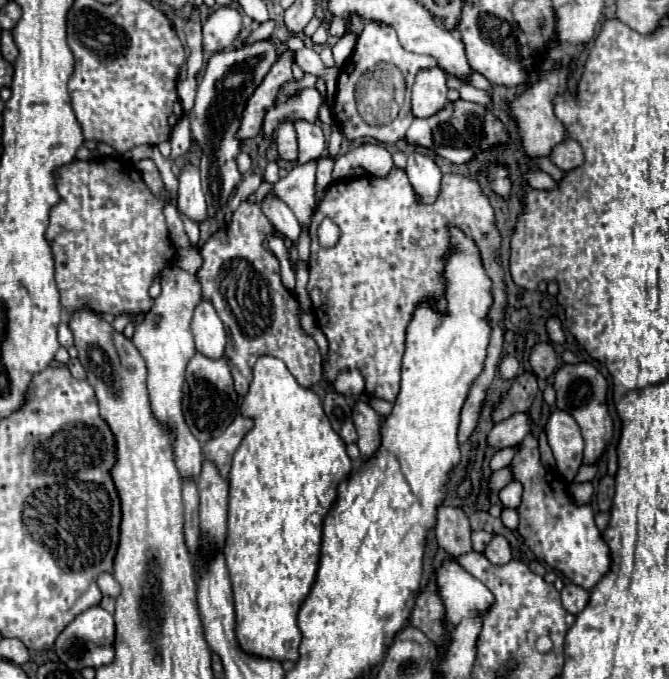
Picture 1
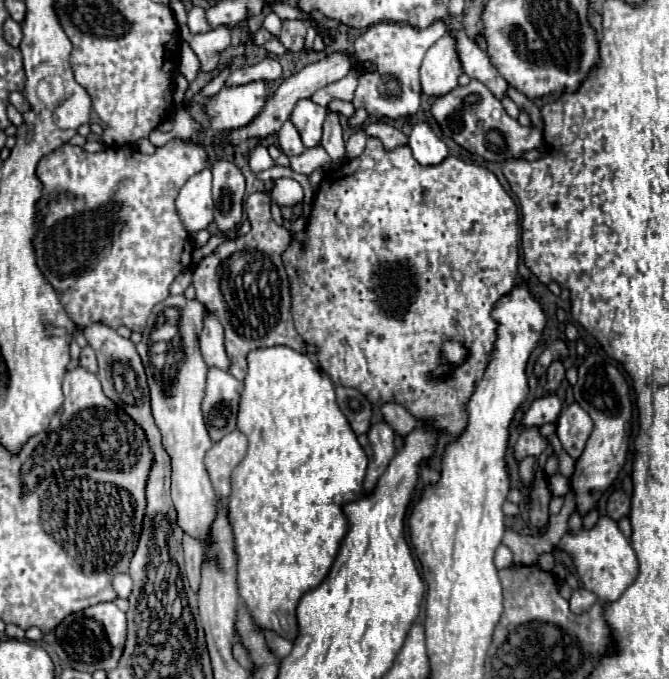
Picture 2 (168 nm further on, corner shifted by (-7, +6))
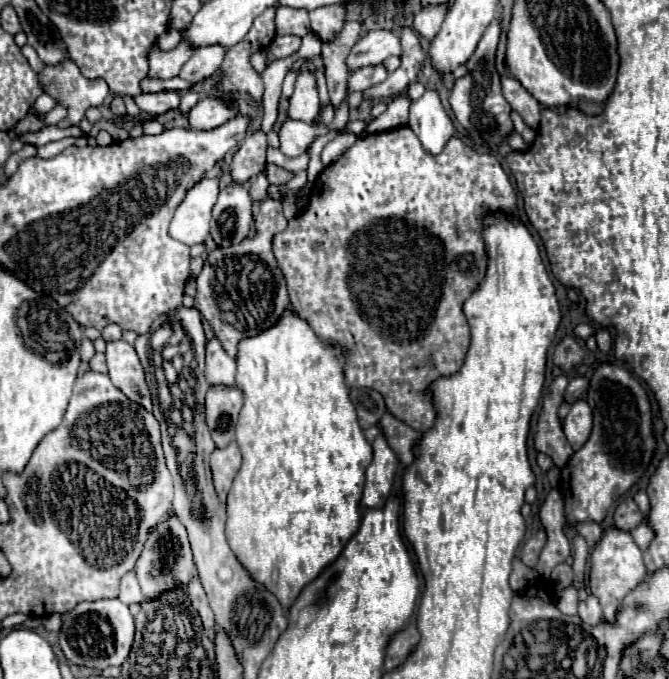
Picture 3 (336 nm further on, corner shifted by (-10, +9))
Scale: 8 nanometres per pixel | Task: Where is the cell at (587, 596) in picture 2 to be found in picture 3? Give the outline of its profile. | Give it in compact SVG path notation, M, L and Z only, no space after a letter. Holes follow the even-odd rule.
M588 595L588 599L578 605L578 617L580 617L586 625L592 625L592 627L604 621L604 617L602 617L602 607L600 607L600 603L598 603L598 599L596 599L594 595Z

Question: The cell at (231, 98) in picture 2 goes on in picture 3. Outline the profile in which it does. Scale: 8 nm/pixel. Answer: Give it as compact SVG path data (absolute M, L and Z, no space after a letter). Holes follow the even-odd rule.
M204 97L202 101L196 103L196 107L190 109L188 121L190 121L192 129L208 131L208 129L216 129L216 127L224 125L234 115L236 115L236 109L230 103L226 103L222 99Z

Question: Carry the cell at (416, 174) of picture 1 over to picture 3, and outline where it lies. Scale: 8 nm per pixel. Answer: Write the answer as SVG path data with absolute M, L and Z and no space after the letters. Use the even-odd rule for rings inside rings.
M426 89L424 95L410 105L408 127L418 135L428 153L440 153L448 139L454 135L454 123L444 109L440 95Z

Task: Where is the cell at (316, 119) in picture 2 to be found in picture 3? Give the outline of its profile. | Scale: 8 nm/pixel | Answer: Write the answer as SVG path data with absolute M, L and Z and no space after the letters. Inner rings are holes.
M314 59L302 61L296 77L296 89L294 89L294 95L290 97L290 109L288 109L290 119L312 123L318 117L318 111L320 111L318 85L316 85L318 65L320 63Z

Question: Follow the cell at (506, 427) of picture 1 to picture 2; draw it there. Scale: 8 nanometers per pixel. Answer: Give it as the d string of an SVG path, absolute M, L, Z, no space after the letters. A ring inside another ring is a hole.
M555 394L537 398L525 410L525 414L521 418L521 426L523 428L539 428L543 424L555 422L559 412L561 412L561 408L563 408L563 402Z

